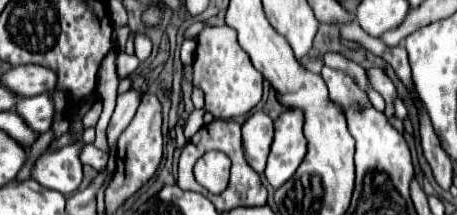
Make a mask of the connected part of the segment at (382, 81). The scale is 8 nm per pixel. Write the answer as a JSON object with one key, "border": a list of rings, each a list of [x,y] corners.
{"border":[[[377,67],[369,69],[367,73],[369,73],[369,81],[371,81],[371,85],[375,87],[375,91],[381,93],[381,97],[387,101],[385,115],[393,115],[393,99],[395,99],[395,95],[397,95],[393,81],[385,75],[383,69],[377,69]]]}

